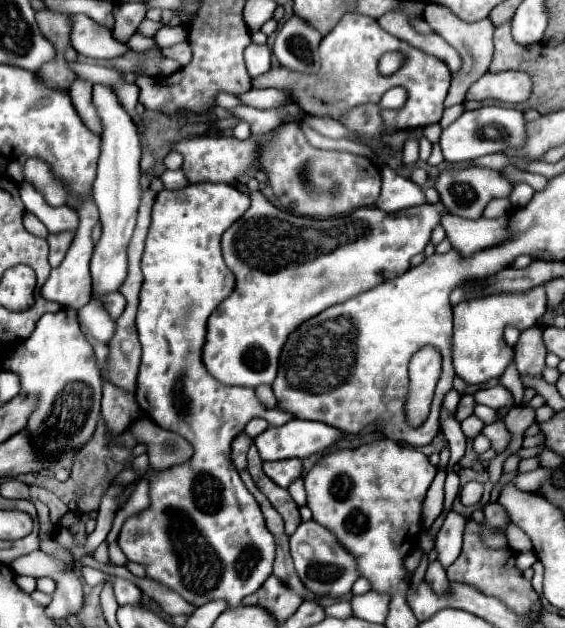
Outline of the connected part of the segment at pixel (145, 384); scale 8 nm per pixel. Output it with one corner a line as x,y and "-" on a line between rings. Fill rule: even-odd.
189,184
177,190
161,190
153,204
149,236
141,260
145,280
139,294
135,322
143,346
143,358
139,366
135,398
139,408
157,426
189,440
193,446
193,456
191,460
165,470
149,470
151,504
149,508
137,512
137,516
125,520
117,542
129,562
141,562
149,578
171,588
195,606
203,606
211,600
225,600
229,608
237,608
245,596
259,590
261,584
271,576
271,566
275,560
273,534
267,530
257,500
251,496
251,492
247,492
229,456
231,440
243,432
251,418
259,416
271,426
281,426
293,416
277,408
263,408
255,396
255,390
251,388
223,386
205,370
201,360
207,336
207,318
235,288
235,276
225,266
221,256
221,234
243,216
249,204
249,196
237,192
237,188
231,184
-
157,526
161,532
159,540
153,542
151,536

